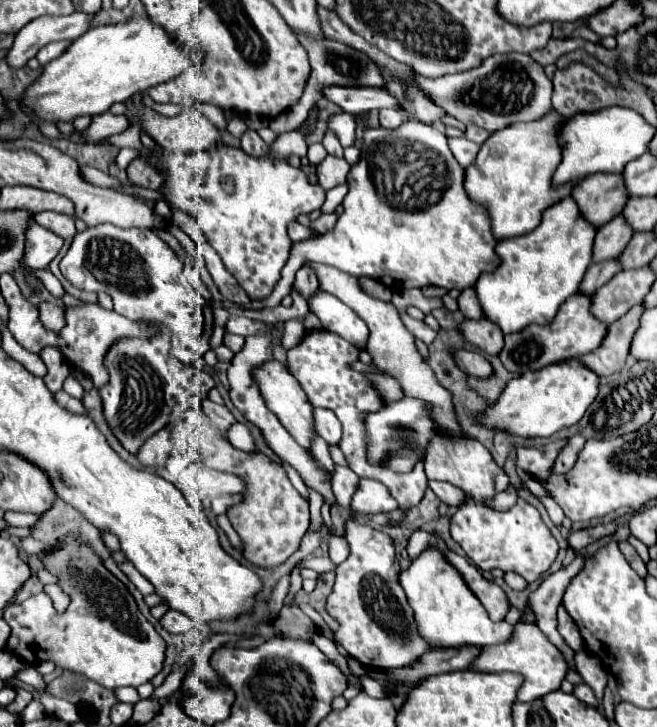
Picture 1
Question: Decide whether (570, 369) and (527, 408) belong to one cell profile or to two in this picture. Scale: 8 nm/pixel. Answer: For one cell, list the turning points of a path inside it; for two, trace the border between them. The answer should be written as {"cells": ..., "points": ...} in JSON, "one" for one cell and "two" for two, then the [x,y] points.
{"cells":"one","points":[[563,394]]}

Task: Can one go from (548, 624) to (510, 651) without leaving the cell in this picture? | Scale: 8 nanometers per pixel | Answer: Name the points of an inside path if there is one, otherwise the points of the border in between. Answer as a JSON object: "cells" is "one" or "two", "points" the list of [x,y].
{"cells":"two","points":[[535,623],[541,629],[541,632],[564,654],[569,668]]}

